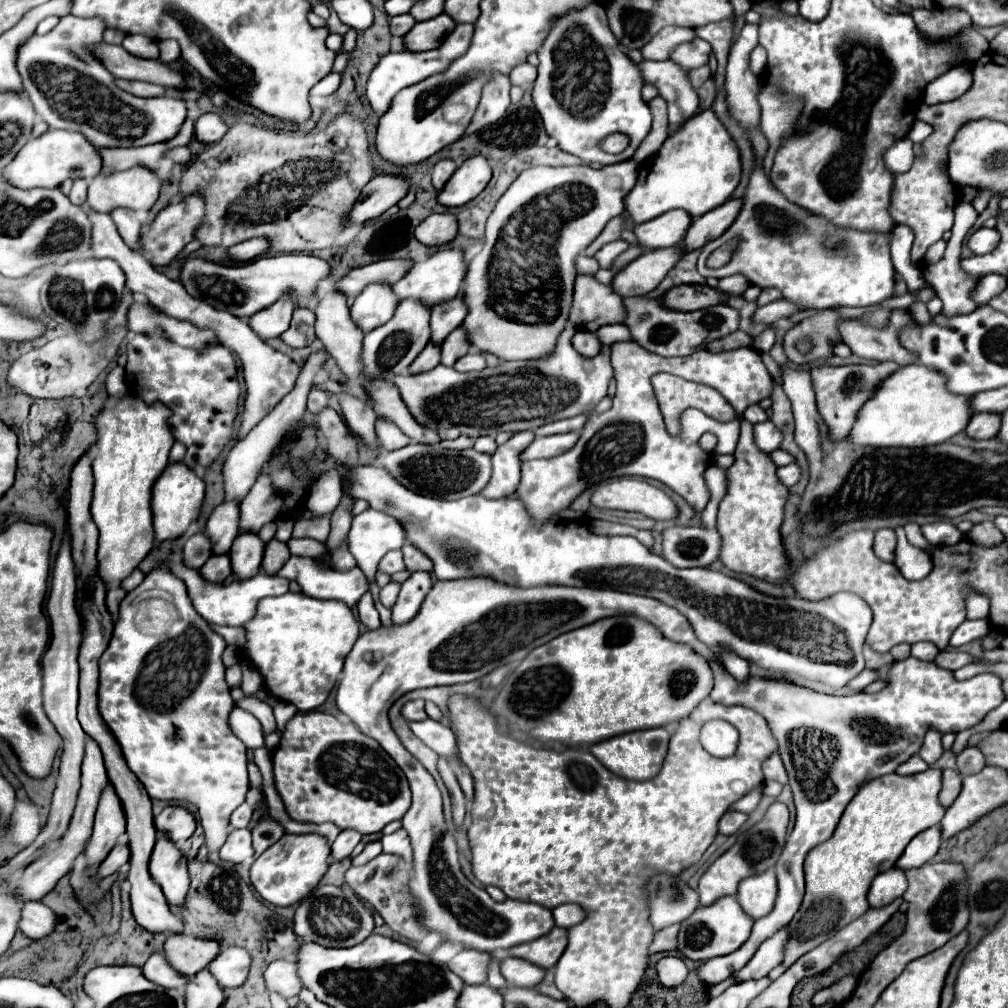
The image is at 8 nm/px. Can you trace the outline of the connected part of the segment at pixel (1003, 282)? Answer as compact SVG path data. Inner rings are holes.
M989 274L985 278L981 278L971 294L971 298L975 300L977 306L983 306L983 304L989 304L989 300L993 296L999 296L1007 286L1007 278L1005 276L999 276L999 274Z

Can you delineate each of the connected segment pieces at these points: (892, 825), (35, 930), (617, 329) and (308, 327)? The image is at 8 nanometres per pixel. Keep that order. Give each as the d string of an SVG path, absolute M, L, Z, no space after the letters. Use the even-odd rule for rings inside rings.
M933 768L911 776L899 776L897 772L885 774L859 788L855 798L847 804L833 836L815 846L805 858L807 892L797 916L787 926L789 940L781 962L785 968L869 908L867 892L873 878L899 860L915 834L941 822L945 810L937 802L939 790L941 770Z
M23 902L19 930L27 938L31 938L31 940L43 938L53 932L55 924L57 924L57 916L43 902Z
M609 324L609 326L601 326L597 330L597 336L601 340L601 344L615 344L615 342L631 342L631 332L625 324Z
M297 308L293 312L291 326L289 326L289 330L285 330L281 334L281 340L293 348L305 348L317 338L313 324L315 324L315 312L305 310L305 308Z

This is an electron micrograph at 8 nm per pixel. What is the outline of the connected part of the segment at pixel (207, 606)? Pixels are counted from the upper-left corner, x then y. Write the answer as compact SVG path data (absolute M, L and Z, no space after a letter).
M177 544L177 548L173 548L173 552L165 552L165 550L155 550L151 552L141 564L139 568L143 572L149 572L149 568L153 568L153 564L157 560L169 560L169 568L173 568L173 574L177 578L181 578L185 584L187 584L187 590L189 590L189 596L193 600L193 606L195 610L209 622L209 624L221 624L221 626L245 626L253 616L255 616L255 610L257 610L257 602L265 596L279 596L279 594L285 594L289 590L289 582L281 576L265 576L263 572L259 572L257 576L249 578L249 580L243 580L243 582L227 582L227 584L209 584L205 580L201 580L199 572L193 570L193 568L187 568L183 564L183 544Z

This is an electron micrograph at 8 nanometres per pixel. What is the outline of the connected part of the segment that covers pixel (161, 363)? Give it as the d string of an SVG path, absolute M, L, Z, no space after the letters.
M155 332L153 336L135 334L127 344L127 356L125 380L129 390L149 404L159 400L171 410L173 416L167 424L175 440L187 446L183 462L195 472L203 472L231 440L241 394L233 356L221 344L211 344L201 352L181 348L161 332Z

